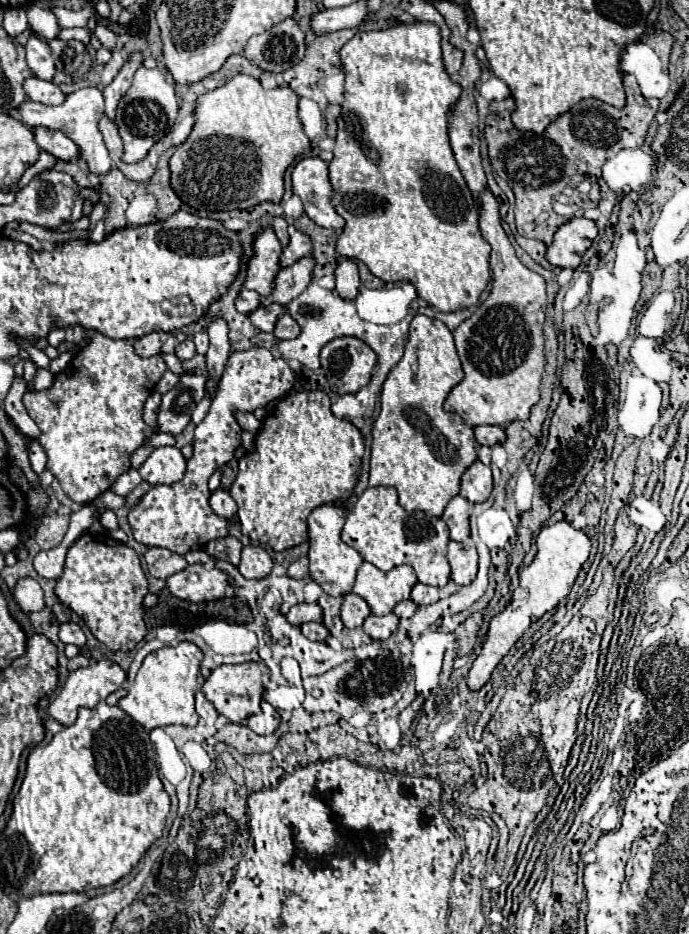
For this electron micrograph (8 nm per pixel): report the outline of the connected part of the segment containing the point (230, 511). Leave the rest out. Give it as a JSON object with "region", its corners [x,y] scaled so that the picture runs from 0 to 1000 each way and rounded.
{"region":[[[324,524],[309,526],[303,539],[306,539],[306,545],[309,545],[318,554],[324,554],[324,556],[335,556],[335,554],[344,549],[341,536],[338,536],[335,530],[332,530],[329,526],[324,526]]]}

